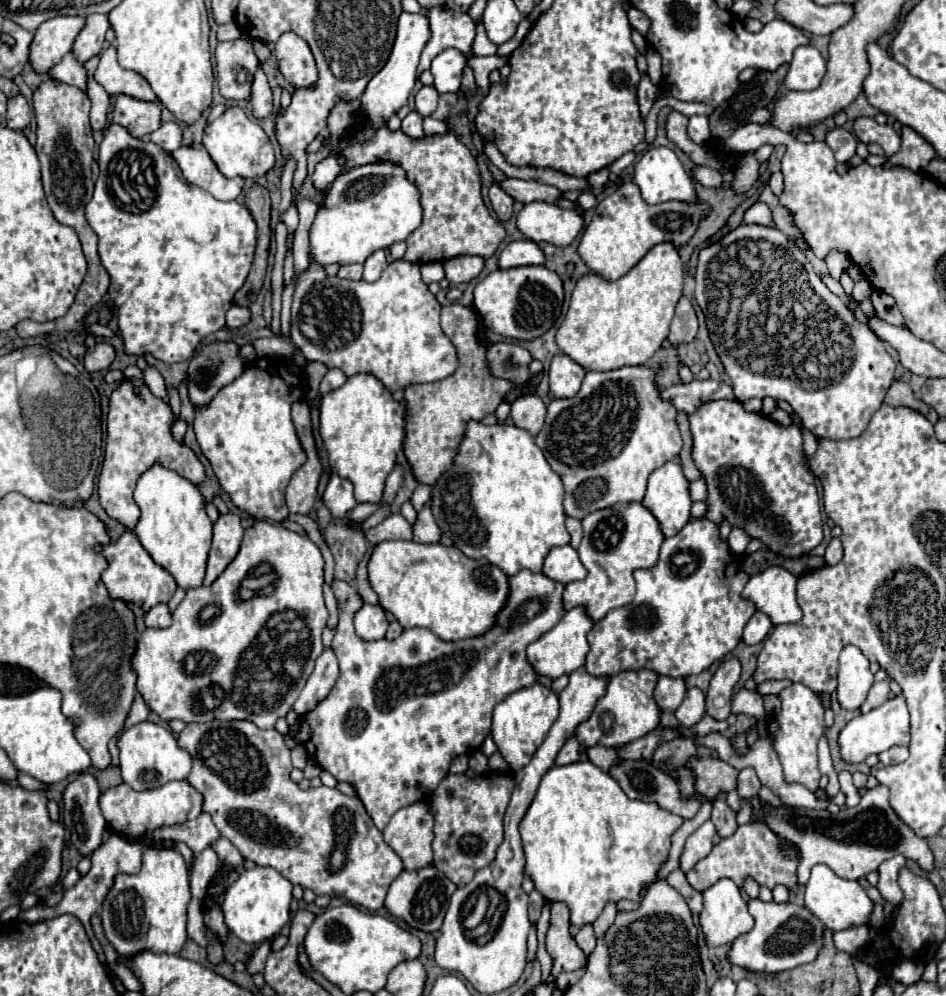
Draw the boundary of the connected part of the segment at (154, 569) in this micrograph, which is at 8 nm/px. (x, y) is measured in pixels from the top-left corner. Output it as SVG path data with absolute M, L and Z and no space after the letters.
M124 532L118 540L112 540L108 544L96 544L96 552L102 554L108 562L108 568L102 572L102 582L110 592L112 600L138 604L144 612L148 612L152 606L160 602L168 604L168 600L174 596L176 592L174 578L150 558L150 554L144 550L134 532Z

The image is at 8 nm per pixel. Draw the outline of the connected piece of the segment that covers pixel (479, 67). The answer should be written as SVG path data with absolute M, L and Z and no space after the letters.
M472 56L472 58L468 58L468 64L470 64L470 68L474 72L474 78L476 78L476 84L482 88L484 94L488 92L488 86L490 86L488 74L494 68L502 68L506 62L508 60L500 58L500 56Z

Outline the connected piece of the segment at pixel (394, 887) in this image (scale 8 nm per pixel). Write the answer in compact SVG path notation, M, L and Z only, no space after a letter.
M432 866L416 870L416 872L402 872L388 888L386 900L384 900L384 908L396 916L402 918L410 928L422 930L422 932L436 932L442 926L446 908L448 908L448 900L454 894L456 884L450 882L444 876L438 876L436 870Z

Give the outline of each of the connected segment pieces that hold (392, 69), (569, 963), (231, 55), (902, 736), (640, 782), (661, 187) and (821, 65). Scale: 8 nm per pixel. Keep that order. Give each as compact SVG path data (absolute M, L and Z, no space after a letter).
M402 12L400 20L398 20L398 34L396 34L396 42L394 42L390 60L368 82L368 88L360 96L360 102L362 102L360 112L362 112L364 118L368 118L374 124L374 128L386 124L388 118L408 102L408 96L410 96L410 92L414 88L414 82L416 82L416 68L418 68L418 62L420 62L420 54L422 54L428 40L430 40L430 20L428 20L428 16L426 14Z
M562 902L552 904L550 912L550 928L546 934L546 950L554 958L552 968L552 980L564 970L578 970L586 964L586 954L576 946L574 938L568 932L570 920L568 920L568 908Z
M242 38L230 42L218 42L216 46L216 72L218 88L226 100L248 100L258 58L250 42Z
M902 694L888 698L882 706L870 710L868 714L862 714L862 716L850 720L838 738L842 758L850 764L864 762L866 756L880 754L892 746L908 746L908 742L910 742L910 716L908 716L906 700Z
M626 760L624 764L616 766L610 770L610 776L620 784L620 788L626 792L628 798L632 800L642 800L642 802L654 802L658 804L660 808L676 814L676 816L682 816L684 820L686 818L694 818L694 814L700 810L702 802L706 800L704 794L694 794L690 798L682 798L680 792L678 792L678 784L674 778L670 778L668 774L664 774L660 768L654 768L650 762L632 762L632 760Z
M664 146L650 148L634 164L634 182L640 186L642 198L648 204L668 200L694 200L694 184L678 160L678 156Z
M798 46L782 82L786 90L814 90L826 74L826 62L814 46Z

